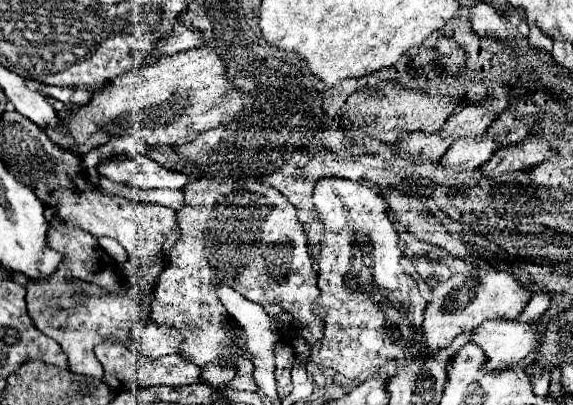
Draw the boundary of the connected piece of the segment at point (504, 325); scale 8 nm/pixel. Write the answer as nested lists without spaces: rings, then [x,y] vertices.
[[[489,319],[489,321],[485,321],[473,329],[471,341],[477,343],[485,351],[485,355],[489,357],[489,363],[485,367],[489,367],[489,371],[495,371],[495,369],[501,369],[507,365],[515,365],[523,357],[527,357],[527,353],[537,351],[541,341],[543,341],[545,329],[547,327],[543,325],[541,319],[527,321],[527,323],[517,321],[517,319]]]

